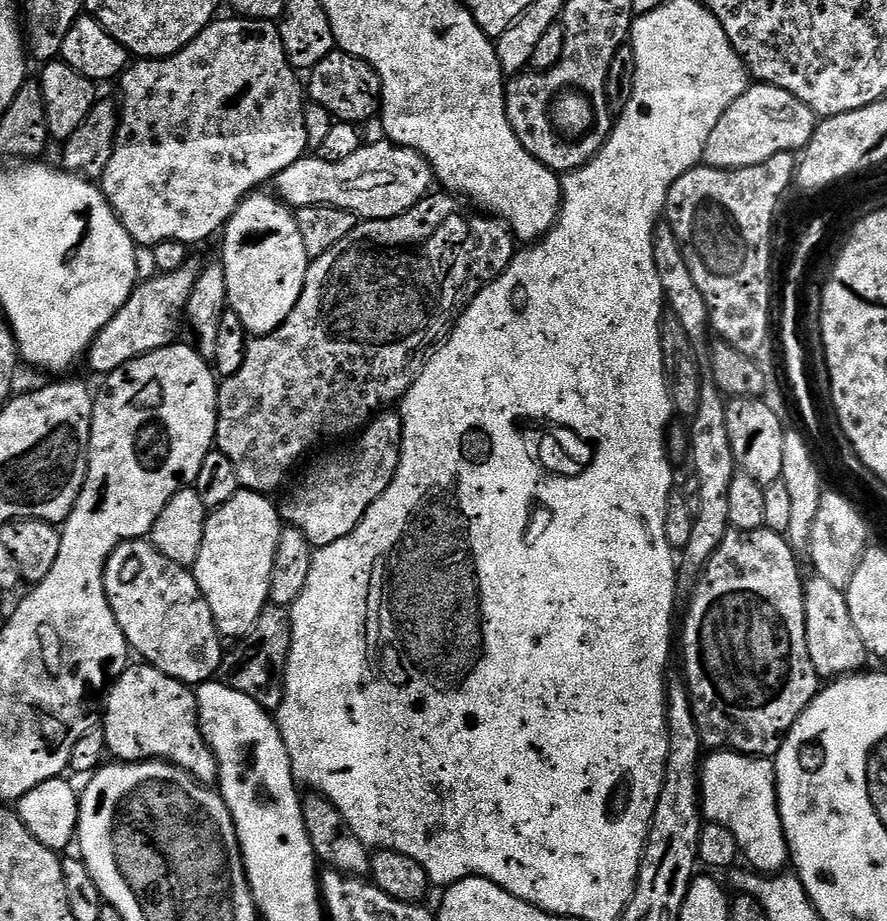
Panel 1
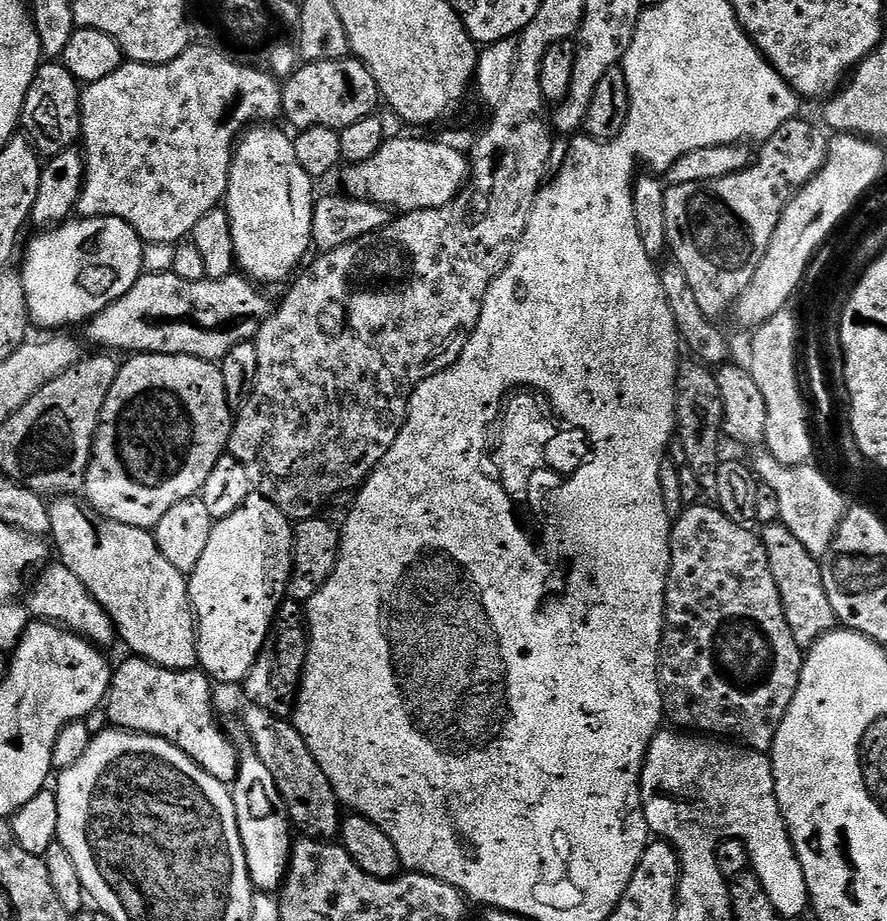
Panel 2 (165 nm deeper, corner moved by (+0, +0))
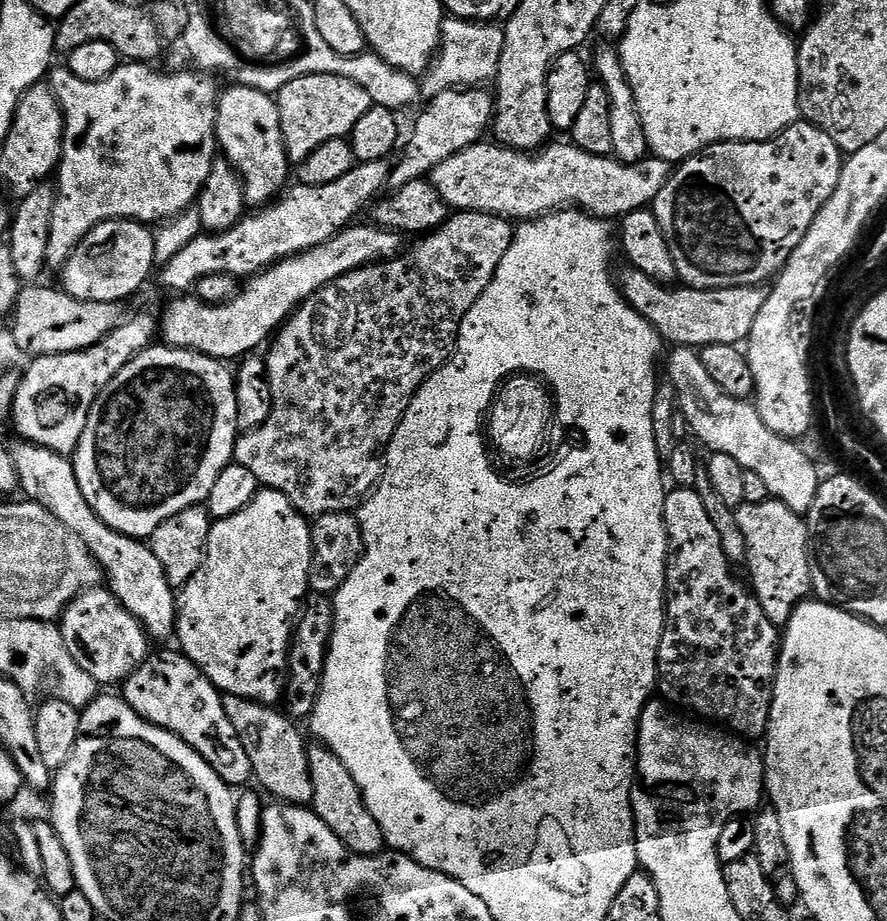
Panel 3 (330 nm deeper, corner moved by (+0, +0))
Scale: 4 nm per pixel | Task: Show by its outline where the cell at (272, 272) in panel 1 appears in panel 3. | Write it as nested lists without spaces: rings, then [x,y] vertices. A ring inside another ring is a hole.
[[[241,84],[223,89],[216,105],[216,143],[223,159],[232,163],[244,183],[244,199],[249,205],[267,206],[285,191],[290,165],[282,138],[280,108],[269,93]]]

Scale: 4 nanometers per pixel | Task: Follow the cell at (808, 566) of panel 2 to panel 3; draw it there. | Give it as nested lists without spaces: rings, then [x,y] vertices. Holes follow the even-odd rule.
[[[775,498],[743,504],[736,509],[736,517],[742,538],[746,538],[750,587],[766,618],[770,618],[777,629],[783,630],[788,627],[796,607],[813,595],[812,549],[807,519]]]

